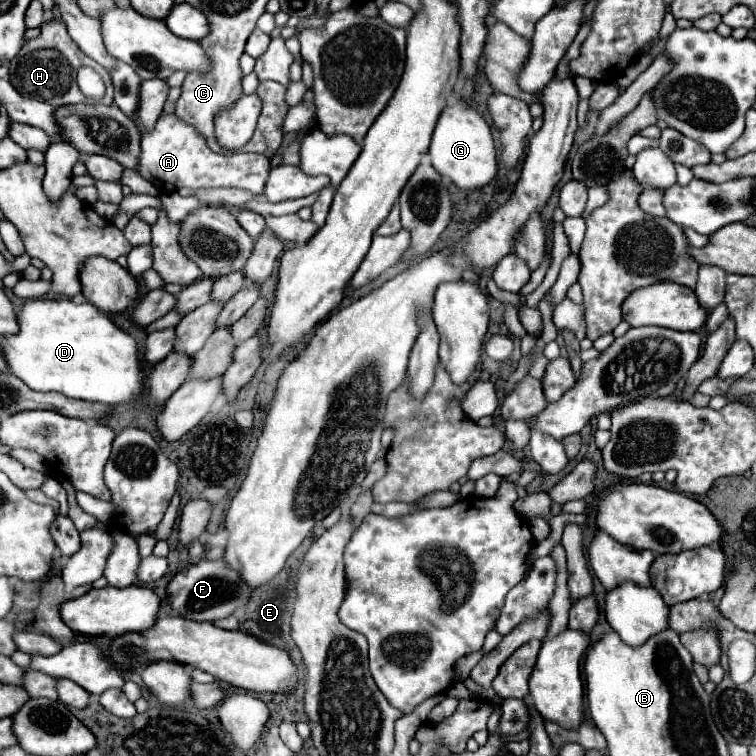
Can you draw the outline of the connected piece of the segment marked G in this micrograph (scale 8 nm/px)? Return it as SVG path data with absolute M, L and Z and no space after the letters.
M453 103L439 115L433 131L429 157L433 167L449 177L459 189L479 189L489 185L497 175L497 149L489 125L467 103Z

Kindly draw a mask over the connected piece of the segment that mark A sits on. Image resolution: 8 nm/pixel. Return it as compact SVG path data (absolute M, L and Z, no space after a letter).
M161 113L155 127L141 137L141 169L139 173L153 181L161 191L173 193L179 189L215 189L215 187L237 187L247 189L255 195L263 193L269 177L269 159L261 153L247 153L227 157L209 149L205 137L181 121L175 113Z

